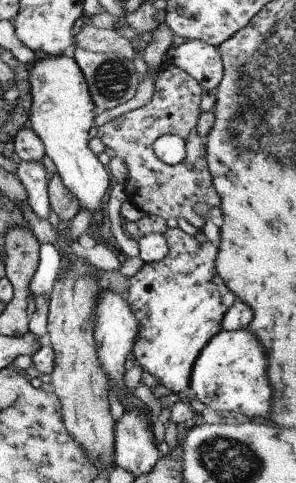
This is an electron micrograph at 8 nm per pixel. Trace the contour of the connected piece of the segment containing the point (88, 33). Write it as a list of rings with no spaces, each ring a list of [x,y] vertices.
[[[87,22],[79,32],[76,32],[76,44],[94,53],[117,53],[128,59],[133,59],[136,53],[131,41],[124,35],[120,36],[112,29],[95,28],[91,22]]]

